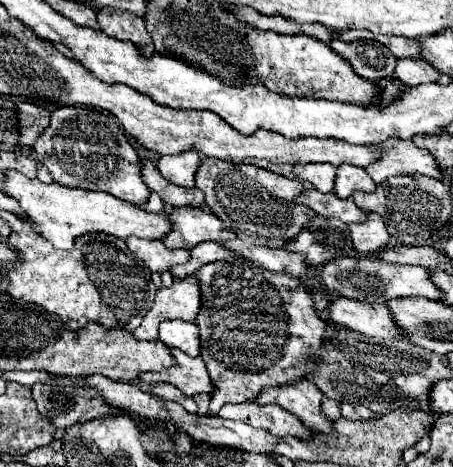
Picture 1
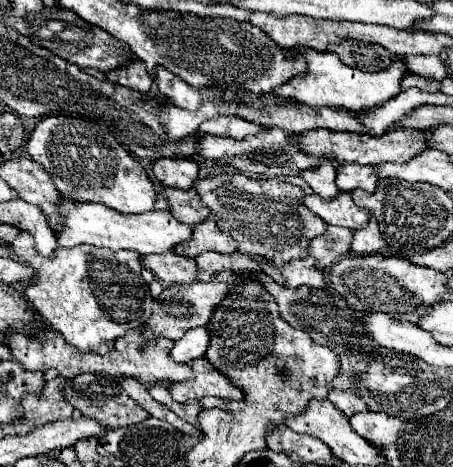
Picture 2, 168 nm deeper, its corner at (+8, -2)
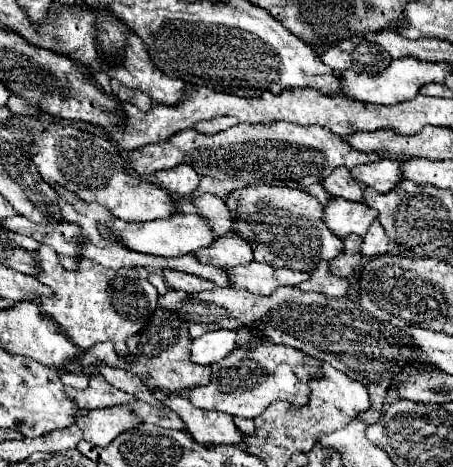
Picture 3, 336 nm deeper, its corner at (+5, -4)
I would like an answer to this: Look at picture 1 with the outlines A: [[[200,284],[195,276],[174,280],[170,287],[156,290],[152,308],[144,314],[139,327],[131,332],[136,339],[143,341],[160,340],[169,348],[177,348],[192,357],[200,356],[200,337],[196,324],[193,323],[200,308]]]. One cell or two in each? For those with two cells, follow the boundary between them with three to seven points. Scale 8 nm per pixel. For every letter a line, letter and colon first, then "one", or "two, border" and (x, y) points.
A: two, border (192, 322), (180, 318), (166, 318), (158, 325), (158, 339)

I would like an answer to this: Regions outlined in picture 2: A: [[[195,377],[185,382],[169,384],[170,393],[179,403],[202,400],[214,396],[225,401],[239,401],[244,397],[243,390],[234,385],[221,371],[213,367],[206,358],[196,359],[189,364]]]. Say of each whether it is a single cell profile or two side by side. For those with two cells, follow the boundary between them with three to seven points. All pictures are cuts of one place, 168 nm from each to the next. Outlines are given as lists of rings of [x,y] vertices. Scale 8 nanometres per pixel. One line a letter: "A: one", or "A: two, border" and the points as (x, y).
A: one

